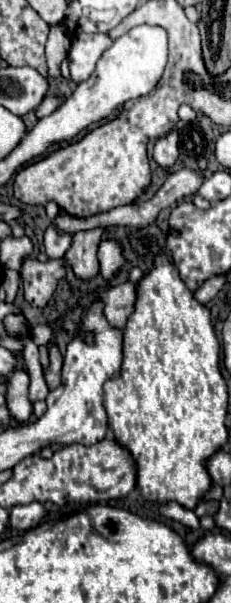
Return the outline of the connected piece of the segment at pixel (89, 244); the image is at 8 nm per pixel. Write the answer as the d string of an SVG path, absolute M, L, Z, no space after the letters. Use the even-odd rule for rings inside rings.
M94 229L94 231L80 231L74 235L70 249L66 251L64 259L74 269L74 273L82 279L94 277L98 269L98 241L104 237L104 233L112 233L112 229Z

